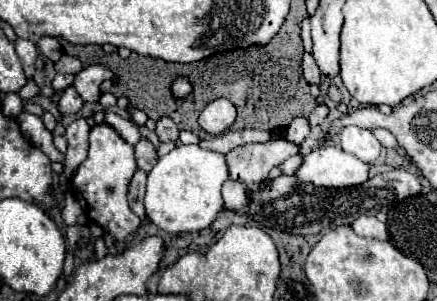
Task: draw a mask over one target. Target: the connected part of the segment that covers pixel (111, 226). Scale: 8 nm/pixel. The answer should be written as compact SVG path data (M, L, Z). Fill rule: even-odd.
M97 124L91 128L89 136L89 156L87 160L77 168L71 186L73 186L73 196L85 210L85 214L105 228L115 240L127 238L131 232L135 232L141 224L141 218L133 214L133 210L127 204L127 188L129 182L137 170L135 166L135 156L133 156L133 146L127 144L109 124Z

